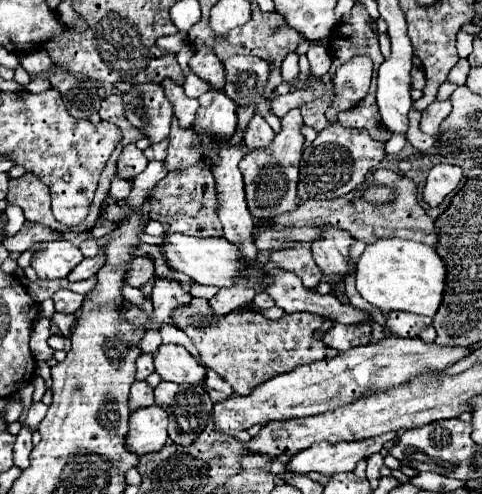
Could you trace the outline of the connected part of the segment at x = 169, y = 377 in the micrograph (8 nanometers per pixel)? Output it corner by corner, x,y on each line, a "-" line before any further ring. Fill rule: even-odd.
160,345
154,353
154,367
164,381
202,385
206,379
206,367
180,345

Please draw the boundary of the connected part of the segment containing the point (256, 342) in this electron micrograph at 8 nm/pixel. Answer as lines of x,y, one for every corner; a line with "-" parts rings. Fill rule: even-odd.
192,297
192,301
188,305
180,305
174,315
172,315
174,323
178,329
182,329
190,339
192,343
196,345
198,353
200,353
200,361
216,371
220,377
224,377
234,393
238,395
248,395
256,385
280,375
280,373
288,373
292,369
296,369
298,365
306,365
306,363
312,363
312,361
320,361
326,357
326,345
322,341
316,341
312,335
314,331
318,331
322,327
322,317
320,315
314,315
314,313
292,313
292,315
284,315
282,319
278,321
272,321
272,319
266,319
262,313
258,311
252,311
252,309
236,309
228,315
222,315
222,317
216,317
212,313
212,307
208,303
208,299
198,299
198,297

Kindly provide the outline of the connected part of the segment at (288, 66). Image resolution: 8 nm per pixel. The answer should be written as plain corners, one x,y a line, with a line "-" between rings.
290,53
284,61
282,61
282,79
288,83
292,79
296,79
300,73
298,69
298,53

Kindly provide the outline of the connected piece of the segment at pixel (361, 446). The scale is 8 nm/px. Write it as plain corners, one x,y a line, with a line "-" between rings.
388,433
388,435
362,439
362,441
340,441
340,443
322,441
304,449
302,453
296,453
288,463
288,471
300,475
306,475
310,471
318,471
324,475
354,471
356,463
362,457
378,453
384,447
384,443
388,443
394,437
396,437
394,433

